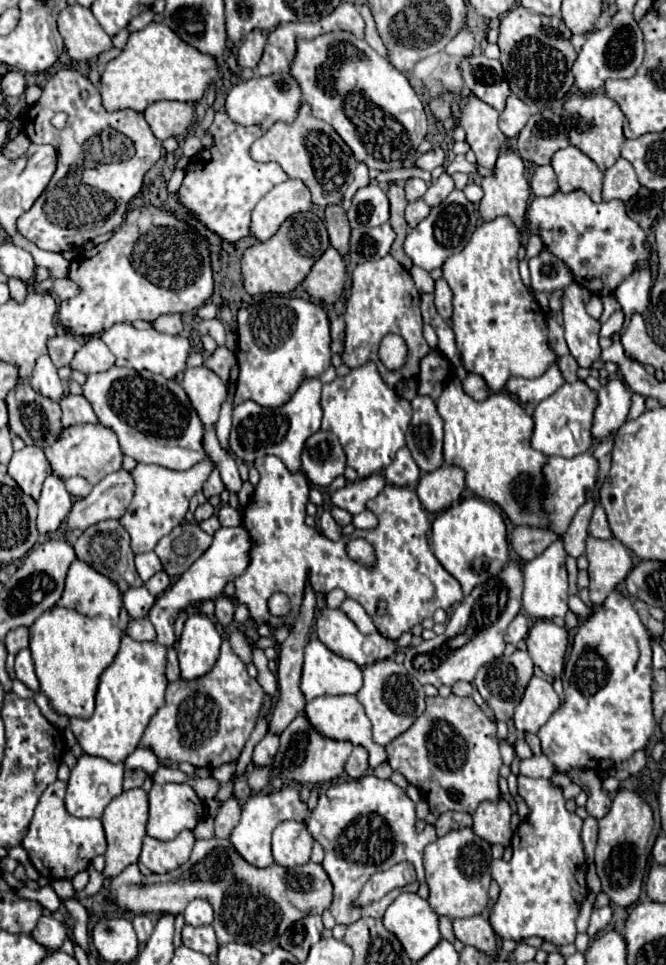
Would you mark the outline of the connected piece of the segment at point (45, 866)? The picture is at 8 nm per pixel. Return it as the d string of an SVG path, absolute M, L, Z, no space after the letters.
M54 781L40 797L34 819L30 823L28 835L22 841L32 865L48 881L72 879L76 873L84 871L92 859L100 853L106 853L106 837L100 819L78 819L66 811L64 805L66 783Z

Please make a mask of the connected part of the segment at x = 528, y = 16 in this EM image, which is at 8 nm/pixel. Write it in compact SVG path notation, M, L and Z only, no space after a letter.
M518 5L510 9L500 21L500 63L504 67L510 91L522 99L524 103L532 105L548 105L552 101L564 99L570 87L574 85L572 65L576 61L576 51L570 43L572 33L558 17L536 15L526 7Z

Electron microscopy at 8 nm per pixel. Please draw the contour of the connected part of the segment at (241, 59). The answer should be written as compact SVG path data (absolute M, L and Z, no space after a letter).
M256 29L256 31L250 31L242 45L240 45L240 51L238 51L238 63L240 67L250 67L250 69L256 69L260 57L262 57L262 51L264 51L264 45L266 45L266 35Z

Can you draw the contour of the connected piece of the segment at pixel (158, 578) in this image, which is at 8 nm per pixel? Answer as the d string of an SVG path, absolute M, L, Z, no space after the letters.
M158 571L158 573L152 575L152 579L146 581L144 585L146 585L146 589L148 589L154 597L158 597L160 593L164 593L164 591L170 587L170 579L168 579L166 571Z

